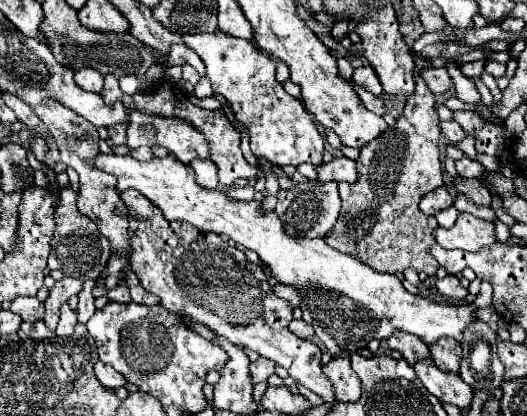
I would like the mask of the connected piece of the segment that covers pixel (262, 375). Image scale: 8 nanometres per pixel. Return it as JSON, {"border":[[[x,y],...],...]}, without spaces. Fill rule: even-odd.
{"border":[[[258,358],[256,362],[252,362],[252,364],[250,364],[250,372],[252,372],[254,382],[268,380],[268,376],[274,374],[274,368],[276,368],[274,362],[270,362],[270,364],[260,364],[260,358]]]}

